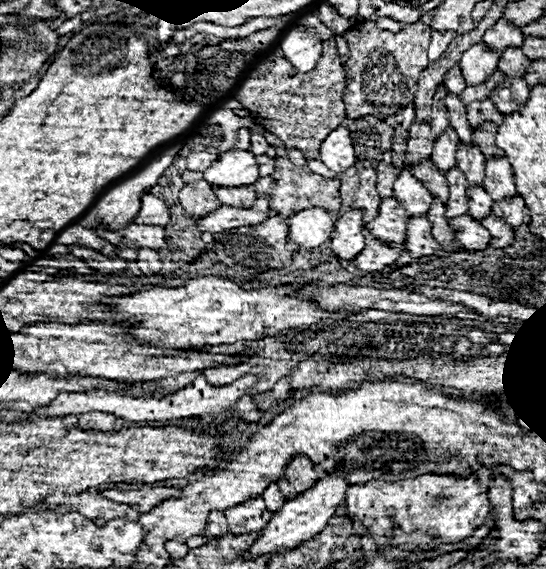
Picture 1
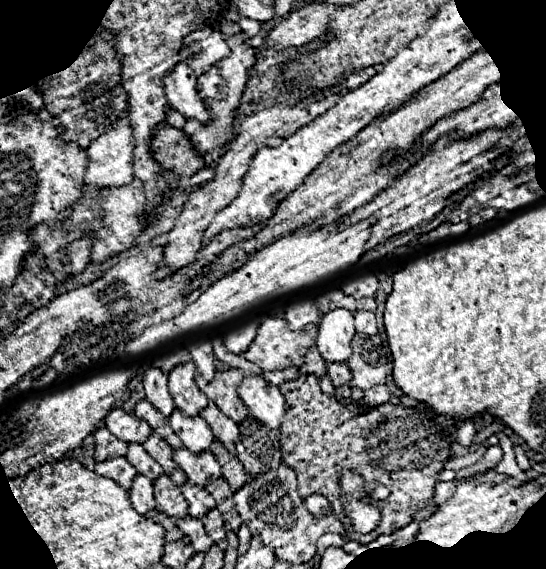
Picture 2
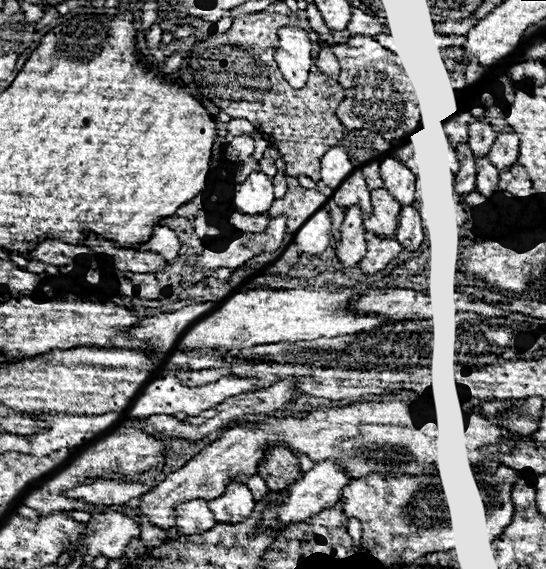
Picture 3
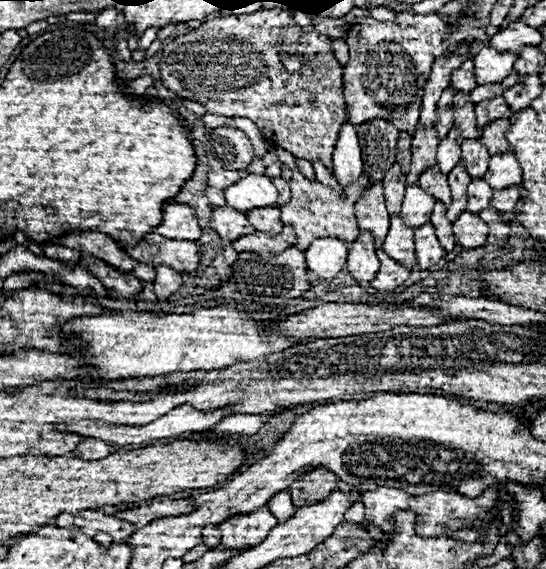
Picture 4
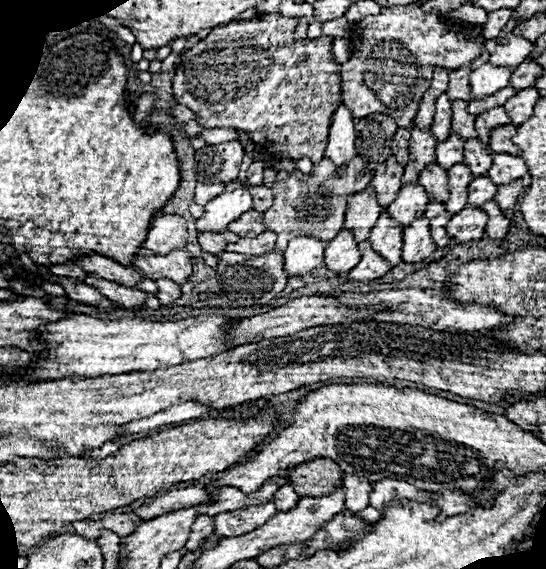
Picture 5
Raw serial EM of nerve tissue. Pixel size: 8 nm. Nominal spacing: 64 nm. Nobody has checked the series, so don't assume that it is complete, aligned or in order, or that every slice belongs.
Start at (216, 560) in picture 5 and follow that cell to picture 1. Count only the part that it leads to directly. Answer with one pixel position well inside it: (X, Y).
(297, 521)

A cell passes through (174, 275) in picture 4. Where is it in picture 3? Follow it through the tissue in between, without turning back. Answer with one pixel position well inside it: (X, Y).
(146, 285)

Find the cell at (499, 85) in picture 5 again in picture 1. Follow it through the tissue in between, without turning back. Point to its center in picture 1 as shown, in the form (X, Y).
(476, 65)

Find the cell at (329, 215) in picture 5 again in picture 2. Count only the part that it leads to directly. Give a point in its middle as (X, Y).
(277, 346)

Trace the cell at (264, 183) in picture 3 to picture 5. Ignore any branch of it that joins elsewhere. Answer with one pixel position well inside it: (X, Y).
(226, 208)

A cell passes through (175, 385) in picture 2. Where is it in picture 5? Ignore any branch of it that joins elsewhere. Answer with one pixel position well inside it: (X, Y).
(387, 239)

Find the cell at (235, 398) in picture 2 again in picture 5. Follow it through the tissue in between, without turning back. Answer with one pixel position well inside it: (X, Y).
(362, 216)

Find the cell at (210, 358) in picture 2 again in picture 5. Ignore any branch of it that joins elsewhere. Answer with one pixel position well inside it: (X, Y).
(341, 255)

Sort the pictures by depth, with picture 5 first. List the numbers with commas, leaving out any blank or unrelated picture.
5, 4, 1, 3, 2

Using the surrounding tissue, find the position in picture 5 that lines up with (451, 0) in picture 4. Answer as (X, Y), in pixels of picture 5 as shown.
(451, 5)

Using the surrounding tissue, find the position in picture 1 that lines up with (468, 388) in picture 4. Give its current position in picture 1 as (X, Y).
(447, 374)

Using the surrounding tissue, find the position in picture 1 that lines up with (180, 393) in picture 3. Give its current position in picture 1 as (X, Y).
(214, 391)

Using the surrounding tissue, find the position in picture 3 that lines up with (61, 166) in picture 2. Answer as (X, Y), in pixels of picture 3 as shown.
(373, 497)

